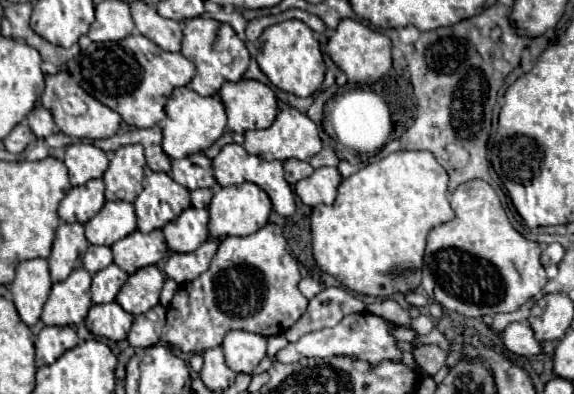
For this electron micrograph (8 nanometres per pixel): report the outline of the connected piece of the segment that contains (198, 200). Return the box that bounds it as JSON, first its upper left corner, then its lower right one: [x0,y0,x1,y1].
[191,188,213,208]

